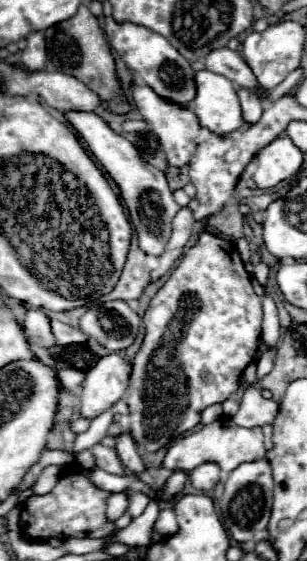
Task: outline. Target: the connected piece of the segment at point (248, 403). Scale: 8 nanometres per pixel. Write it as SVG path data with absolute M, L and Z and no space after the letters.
M250 363L243 372L245 381L249 387L245 389L245 395L241 397L239 411L233 415L233 421L241 427L263 427L271 425L279 413L279 405L273 399L265 399L261 391L255 387L256 364Z

